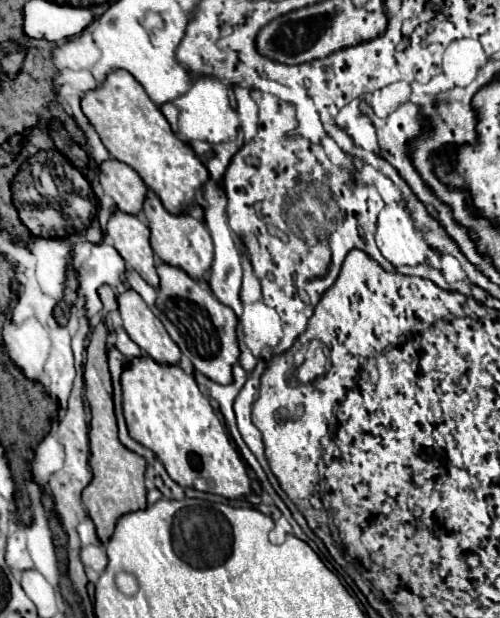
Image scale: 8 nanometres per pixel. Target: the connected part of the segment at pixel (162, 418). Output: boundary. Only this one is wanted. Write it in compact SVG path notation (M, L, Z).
M142 355L124 365L120 383L122 409L130 437L154 451L176 483L226 499L250 493L246 465L216 417L210 399L198 389L192 375L184 373L180 365L164 365Z

